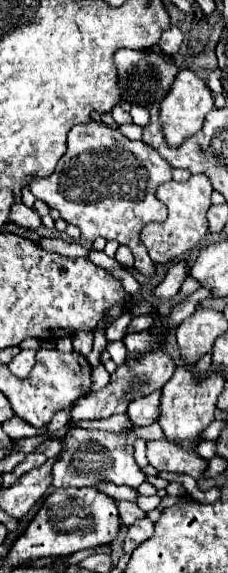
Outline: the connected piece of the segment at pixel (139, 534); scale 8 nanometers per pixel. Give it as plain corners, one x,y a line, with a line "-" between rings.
146,516
138,522
134,522
130,528
128,528
128,534
126,534
126,540
124,540
124,552
126,554
132,554
134,548
144,542
146,538
150,538
154,534
154,524
152,520

